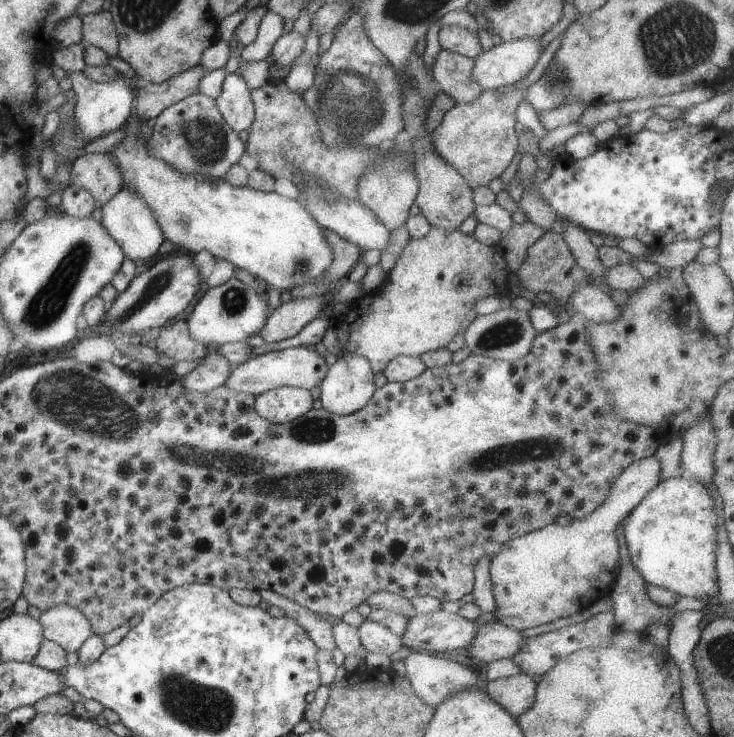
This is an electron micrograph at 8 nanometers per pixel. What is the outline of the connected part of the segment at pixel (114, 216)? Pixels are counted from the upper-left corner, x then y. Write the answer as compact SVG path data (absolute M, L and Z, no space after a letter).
M123 185L122 189L101 207L101 210L101 224L119 245L125 259L145 260L157 252L157 248L164 240L160 226L143 199L135 196L128 187Z

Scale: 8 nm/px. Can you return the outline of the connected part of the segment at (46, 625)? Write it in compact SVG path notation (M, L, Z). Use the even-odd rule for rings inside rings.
M65 603L46 608L43 612L40 612L38 621L42 626L43 638L56 642L66 653L76 652L83 641L93 634L90 620L85 618L78 608Z

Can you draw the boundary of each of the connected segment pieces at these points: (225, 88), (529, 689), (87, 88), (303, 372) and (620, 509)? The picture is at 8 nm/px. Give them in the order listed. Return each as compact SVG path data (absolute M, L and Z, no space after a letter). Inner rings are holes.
M238 72L226 73L219 96L215 99L225 122L236 132L248 130L254 117L250 90Z
M519 672L513 676L485 681L483 687L492 701L516 718L533 704L535 680Z
M71 73L72 90L74 92L74 138L80 141L94 141L110 132L121 129L132 114L135 101L131 80L120 74L110 81L95 82L89 80L83 73Z
M313 346L288 347L253 358L249 357L245 362L233 366L233 370L224 380L223 386L254 397L275 387L301 387L309 390L315 385L319 386L327 369L325 359L317 354Z
M653 455L636 460L621 471L611 485L606 499L585 518L572 519L565 526L549 523L503 544L499 552L491 558L489 565L496 622L521 632L525 628L547 624L557 618L567 618L574 612L587 609L595 600L609 595L619 568L618 542L614 532L628 512L658 483L660 468L660 462Z

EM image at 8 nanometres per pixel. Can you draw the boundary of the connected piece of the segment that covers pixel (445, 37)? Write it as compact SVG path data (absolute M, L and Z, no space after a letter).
M459 25L442 26L438 30L438 43L443 50L472 59L482 52L478 38Z

